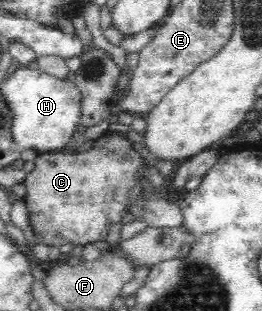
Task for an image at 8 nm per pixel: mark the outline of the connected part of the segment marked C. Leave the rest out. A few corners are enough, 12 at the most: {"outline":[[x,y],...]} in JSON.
{"outline":[[110,132],[39,154],[24,181],[36,244],[86,245],[121,223],[145,167]]}

